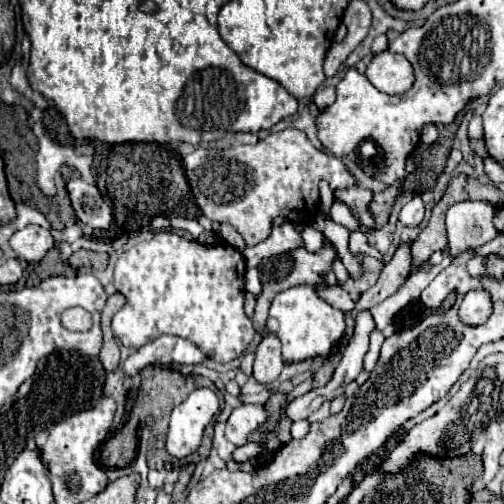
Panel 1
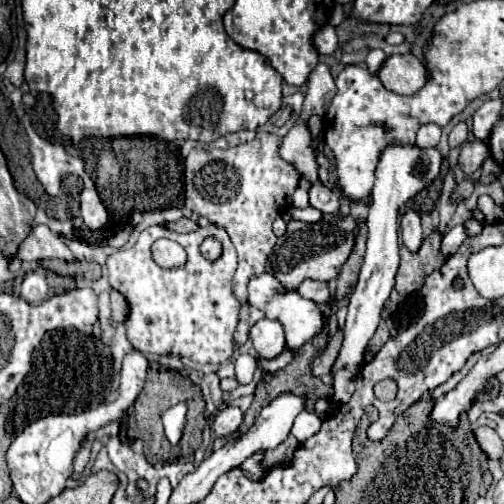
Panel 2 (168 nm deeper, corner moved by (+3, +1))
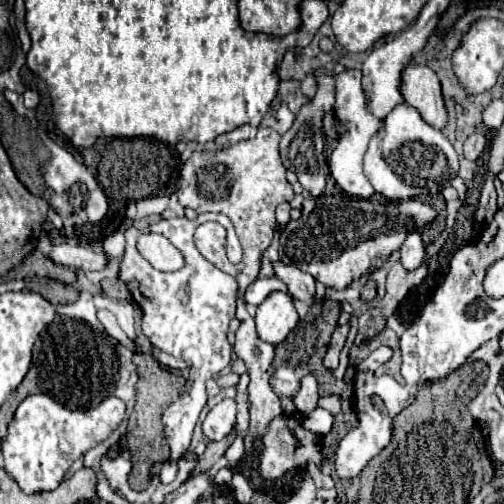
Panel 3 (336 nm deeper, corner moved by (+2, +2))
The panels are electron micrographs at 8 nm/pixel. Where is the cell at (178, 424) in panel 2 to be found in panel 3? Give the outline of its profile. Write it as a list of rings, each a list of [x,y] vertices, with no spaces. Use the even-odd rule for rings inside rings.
[[[201,213],[197,219],[187,217],[173,217],[173,219],[161,219],[147,229],[127,229],[125,239],[125,255],[119,263],[119,279],[127,283],[133,299],[143,309],[143,333],[149,337],[153,347],[161,349],[163,353],[173,355],[175,359],[183,359],[189,369],[189,381],[185,385],[185,393],[179,397],[179,401],[171,403],[163,413],[163,425],[165,425],[165,439],[171,447],[171,457],[161,469],[161,481],[171,483],[177,475],[177,461],[183,457],[191,443],[193,427],[199,419],[201,409],[207,403],[205,393],[205,381],[217,373],[221,373],[231,363],[231,345],[227,341],[227,329],[231,319],[235,317],[235,299],[237,299],[237,279],[217,269],[213,263],[209,263],[193,243],[195,229],[205,221],[217,221],[227,229],[227,255],[229,259],[241,259],[241,245],[235,235],[233,223],[229,217],[221,213]],[[141,233],[161,233],[165,235],[185,257],[185,265],[179,271],[163,273],[155,271],[147,259],[143,259],[135,247],[135,241]]]

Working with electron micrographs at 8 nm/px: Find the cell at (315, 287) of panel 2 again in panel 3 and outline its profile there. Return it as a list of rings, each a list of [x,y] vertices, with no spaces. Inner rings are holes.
[[[283,261],[273,263],[273,273],[287,285],[295,299],[311,301],[315,297],[315,279],[309,273],[297,269],[295,265],[285,265]]]

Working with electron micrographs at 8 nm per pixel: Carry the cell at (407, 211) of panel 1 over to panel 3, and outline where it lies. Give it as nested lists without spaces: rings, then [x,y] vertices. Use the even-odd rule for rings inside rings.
[[[409,233],[405,243],[401,245],[399,253],[401,253],[401,257],[399,257],[401,265],[407,271],[415,271],[423,263],[423,257],[425,257],[425,247],[423,247],[421,235],[419,233]]]

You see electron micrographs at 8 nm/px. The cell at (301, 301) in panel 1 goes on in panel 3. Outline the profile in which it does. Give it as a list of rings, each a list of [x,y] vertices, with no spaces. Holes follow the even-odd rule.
[[[277,277],[257,279],[247,287],[247,291],[243,295],[243,301],[251,303],[251,305],[259,305],[273,289],[285,289],[285,285],[281,285],[281,281],[277,281]]]

